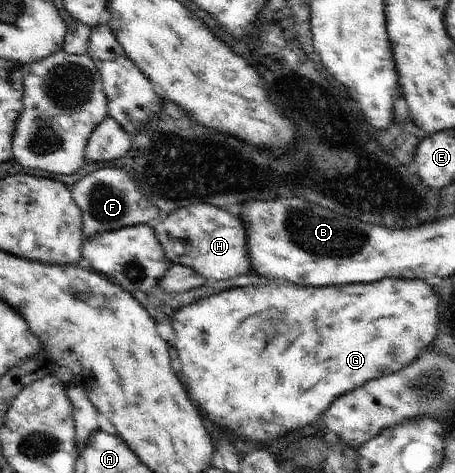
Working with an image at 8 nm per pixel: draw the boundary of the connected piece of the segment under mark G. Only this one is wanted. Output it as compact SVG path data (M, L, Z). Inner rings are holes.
M380 279L371 283L349 283L345 287L297 287L286 281L274 281L266 286L247 286L229 291L222 291L211 297L199 299L199 303L192 303L179 309L173 315L173 331L177 333L175 347L177 357L181 359L181 377L187 379L187 389L191 399L205 411L205 415L215 423L241 437L247 437L251 442L261 446L270 446L273 441L285 437L285 433L299 431L307 425L315 423L327 407L341 395L355 391L373 379L391 375L409 363L413 363L420 354L433 344L439 333L439 295L433 293L433 287L421 279Z

